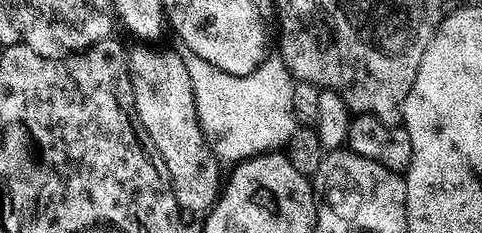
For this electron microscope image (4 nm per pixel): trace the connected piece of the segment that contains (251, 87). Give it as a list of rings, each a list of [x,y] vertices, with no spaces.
[[[179,44],[176,52],[180,59],[184,59],[184,67],[188,67],[202,134],[215,157],[223,162],[239,163],[285,146],[296,122],[292,111],[294,81],[281,57],[267,56],[256,71],[248,75],[232,75],[228,71],[220,71],[220,67],[212,67],[208,59],[200,59],[196,51],[184,44]]]

